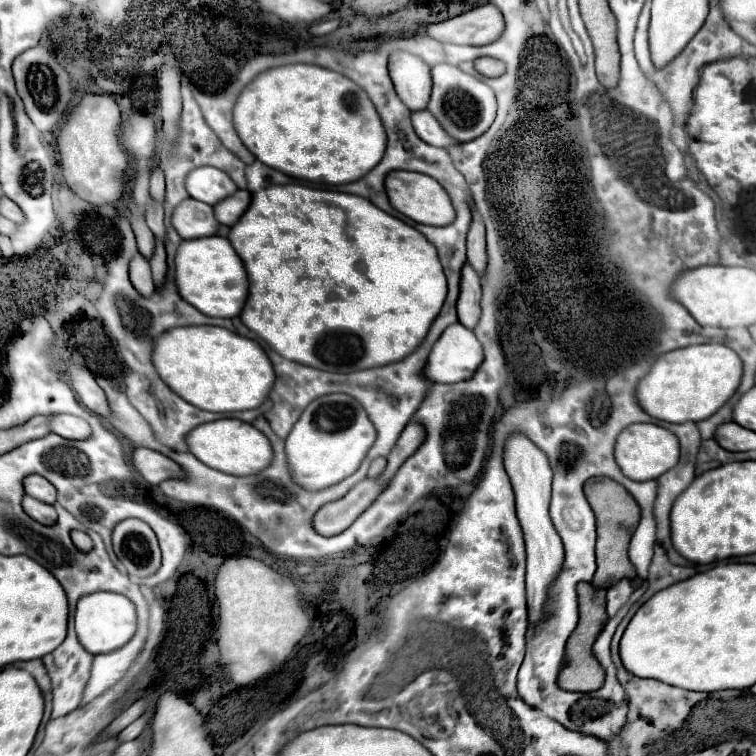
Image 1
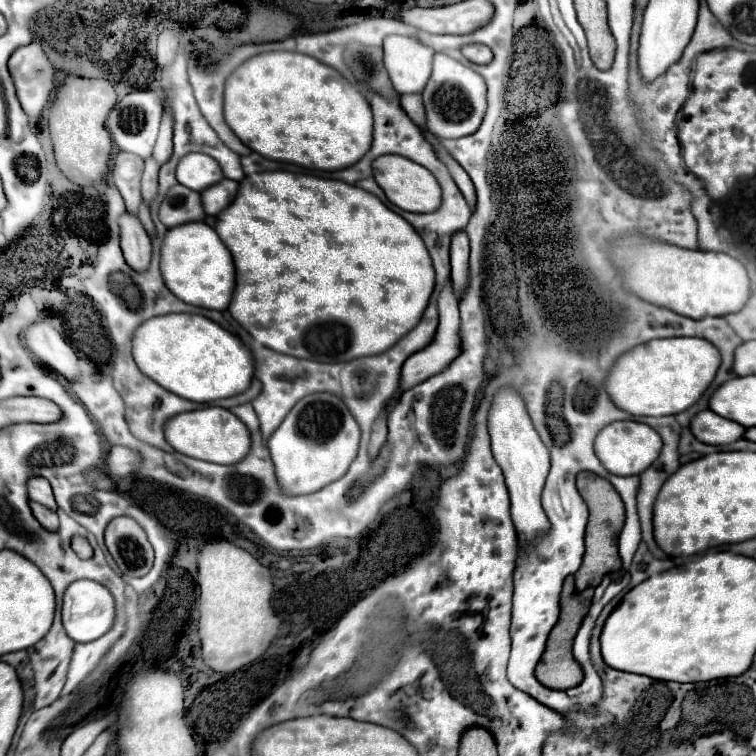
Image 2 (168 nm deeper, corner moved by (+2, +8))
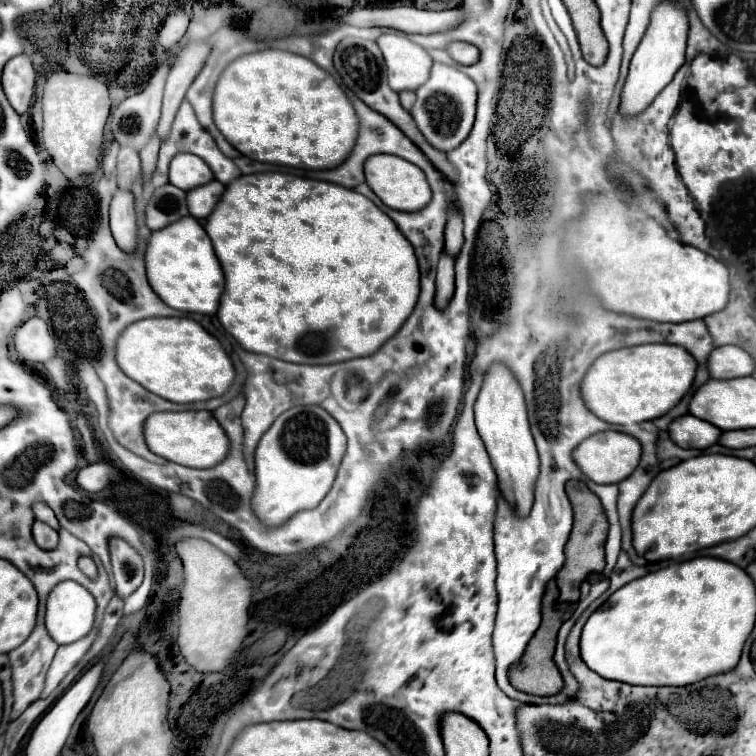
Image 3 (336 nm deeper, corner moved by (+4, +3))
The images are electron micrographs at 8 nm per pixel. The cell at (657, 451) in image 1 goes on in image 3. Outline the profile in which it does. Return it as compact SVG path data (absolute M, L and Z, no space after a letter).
M623 432L593 434L591 438L583 440L575 448L575 454L573 454L581 472L597 484L619 484L621 480L631 476L631 472L635 472L635 468L639 466L639 456L641 456L639 440L635 440L633 436L623 434Z

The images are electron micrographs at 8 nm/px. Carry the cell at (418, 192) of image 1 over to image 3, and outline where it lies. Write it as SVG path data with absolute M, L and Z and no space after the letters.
M375 154L369 156L365 162L365 178L369 188L381 198L381 202L389 208L401 210L401 212L419 212L419 208L425 208L431 202L431 188L427 184L425 174L415 164L391 156L391 154Z

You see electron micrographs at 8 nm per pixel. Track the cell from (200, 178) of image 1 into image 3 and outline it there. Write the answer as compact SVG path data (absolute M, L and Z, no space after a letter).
M177 154L171 160L169 182L175 184L177 188L183 188L185 192L189 192L191 188L203 186L211 180L213 180L213 172L207 166L207 162L203 162L199 156L195 156L195 154Z

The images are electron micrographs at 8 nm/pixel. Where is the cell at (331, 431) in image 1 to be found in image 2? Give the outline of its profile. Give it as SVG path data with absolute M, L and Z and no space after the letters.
M313 393L297 401L267 441L281 493L309 495L341 479L349 463L357 457L359 437L359 425L339 397L331 393Z

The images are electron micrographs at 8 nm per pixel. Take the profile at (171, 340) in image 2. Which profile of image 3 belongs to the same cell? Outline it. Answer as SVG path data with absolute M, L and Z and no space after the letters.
M145 318L133 322L117 340L117 364L149 392L177 404L223 396L235 382L235 366L221 342L191 318Z

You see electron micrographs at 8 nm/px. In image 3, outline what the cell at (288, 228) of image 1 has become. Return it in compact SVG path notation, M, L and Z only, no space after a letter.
M261 172L249 174L227 184L227 192L221 196L221 202L215 206L213 214L207 218L205 230L213 242L215 254L225 272L225 292L221 296L221 304L217 310L217 318L223 328L245 348L257 354L267 354L273 358L281 358L295 364L335 364L361 356L375 354L389 338L393 338L399 328L407 322L415 308L415 300L419 300L419 262L415 260L415 252L411 242L395 228L395 222L381 212L369 198L339 184L299 178L293 174L281 172Z

